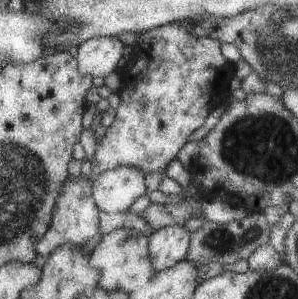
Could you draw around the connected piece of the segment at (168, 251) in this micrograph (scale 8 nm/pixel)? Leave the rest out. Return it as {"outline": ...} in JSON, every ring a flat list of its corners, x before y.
{"outline":[[185,225,166,226,149,235,149,256,156,272,187,257,191,234]]}

